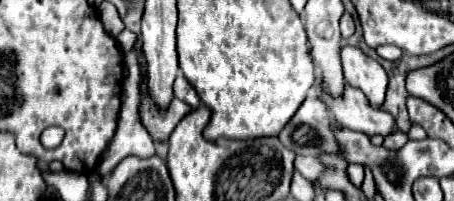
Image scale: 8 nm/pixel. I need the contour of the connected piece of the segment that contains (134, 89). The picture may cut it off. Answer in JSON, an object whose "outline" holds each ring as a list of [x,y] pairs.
{"outline":[[[140,39],[137,40],[133,50],[124,55],[123,60],[123,71],[124,79],[122,82],[122,91],[121,91],[121,114],[119,114],[119,124],[117,124],[117,132],[109,144],[109,148],[103,152],[103,156],[100,158],[98,171],[100,175],[106,176],[109,175],[125,158],[125,156],[141,156],[141,158],[147,158],[147,156],[153,156],[155,154],[155,144],[151,140],[151,136],[147,134],[147,130],[139,124],[139,100],[140,100],[140,81],[141,81],[141,72],[140,65],[138,62],[138,51],[141,48]]]}

